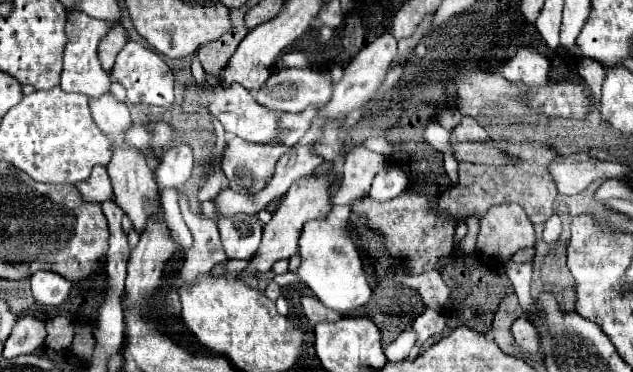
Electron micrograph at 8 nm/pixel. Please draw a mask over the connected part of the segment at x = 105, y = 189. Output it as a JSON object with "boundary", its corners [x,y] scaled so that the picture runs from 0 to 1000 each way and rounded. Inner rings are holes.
{"boundary":[[[150,446],[144,473],[134,489],[128,489],[122,500],[122,511],[128,516],[131,538],[137,538],[137,543],[166,543],[166,538],[179,532],[175,484],[163,446]]]}

